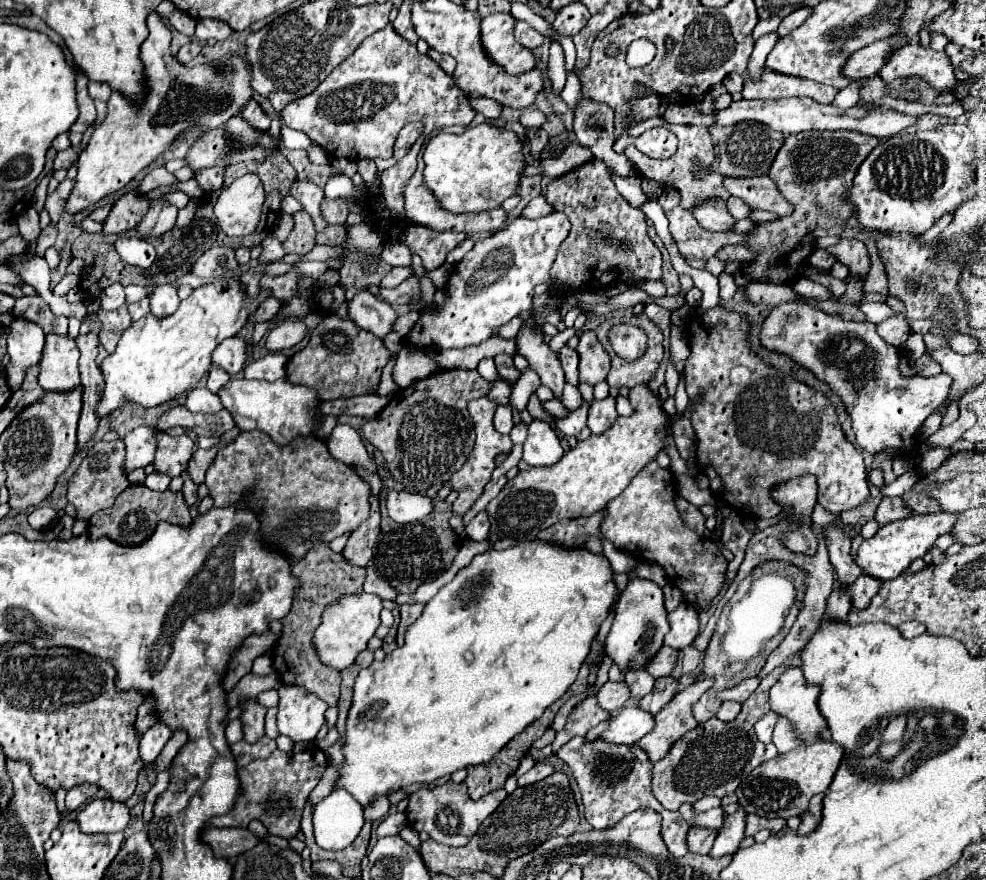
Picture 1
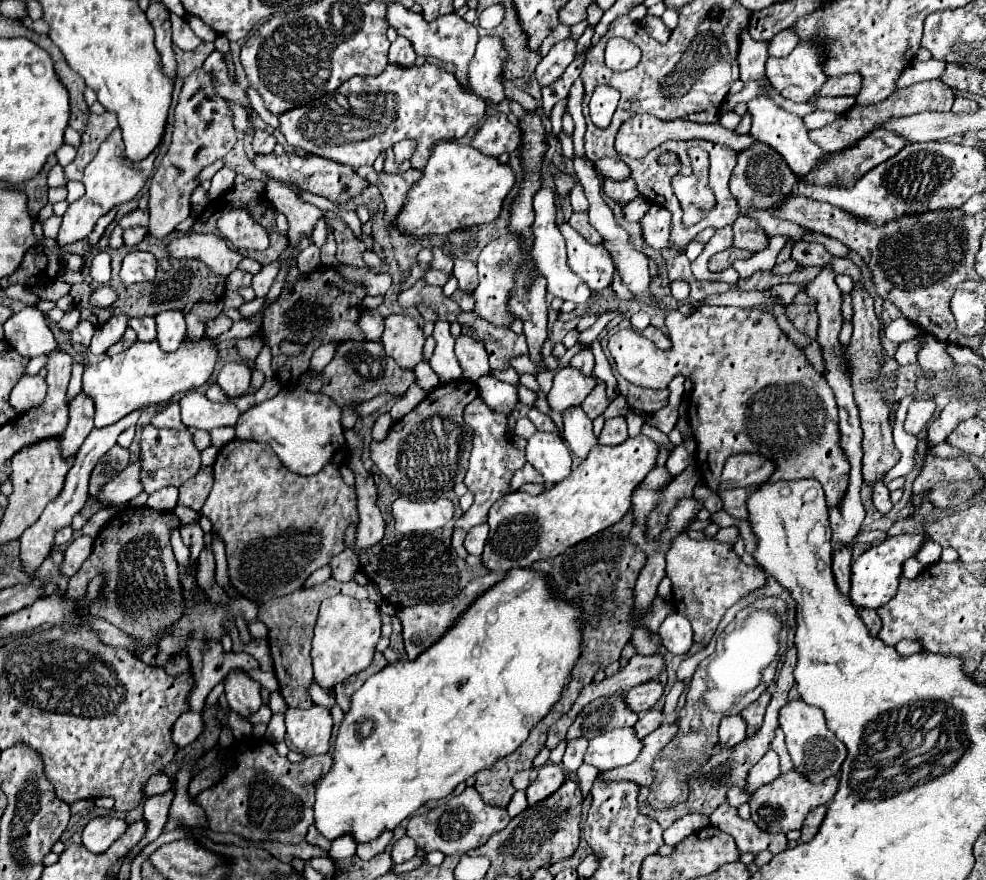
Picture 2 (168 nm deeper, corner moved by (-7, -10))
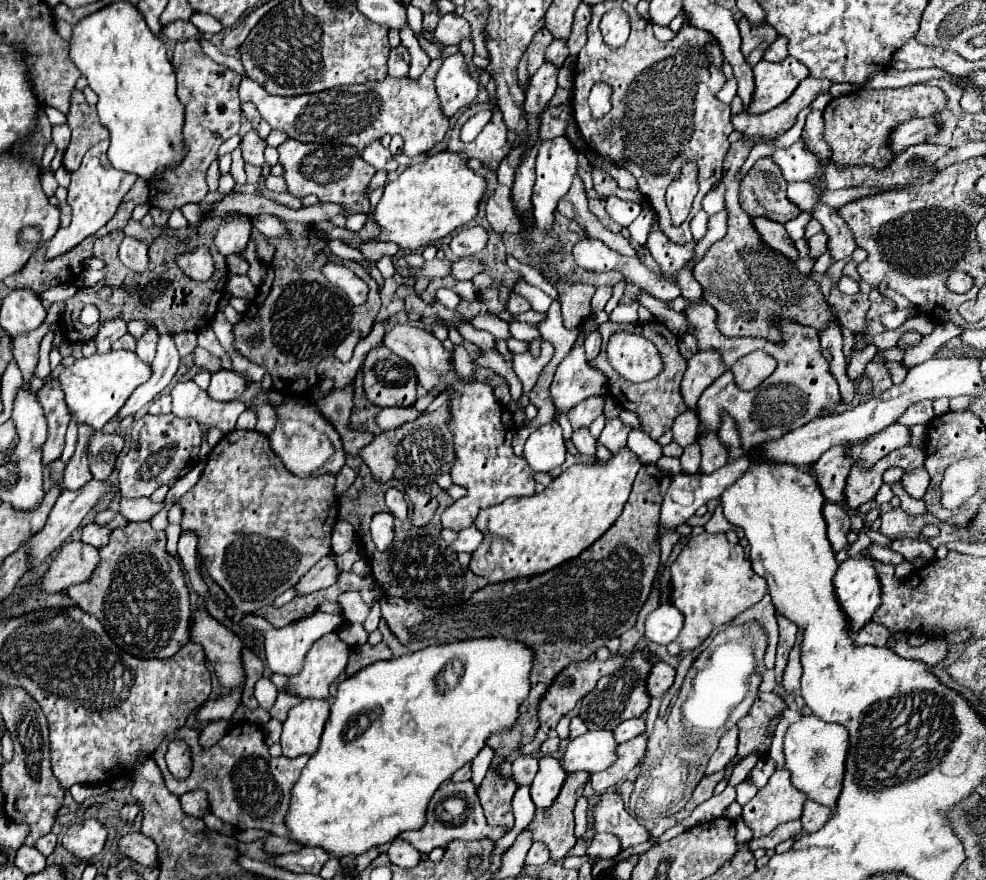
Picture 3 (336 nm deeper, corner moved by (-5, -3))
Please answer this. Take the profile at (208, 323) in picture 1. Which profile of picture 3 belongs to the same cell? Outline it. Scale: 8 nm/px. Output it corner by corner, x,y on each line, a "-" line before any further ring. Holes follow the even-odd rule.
107,351
95,353
91,357
83,357
69,365
61,375
59,383
65,393
65,403
69,413
75,417
79,425
89,425
93,429
103,429
119,409
125,405
129,395
149,379
151,367
141,363
131,351

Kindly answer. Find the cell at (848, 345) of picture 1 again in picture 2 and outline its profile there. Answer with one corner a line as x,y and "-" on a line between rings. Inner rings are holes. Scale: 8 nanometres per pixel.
917,400
917,402
913,402
909,406
909,410
907,410
907,418
905,418
905,424
903,424
905,432
919,434
931,422
931,418
935,414
935,408
937,406
935,406
933,400

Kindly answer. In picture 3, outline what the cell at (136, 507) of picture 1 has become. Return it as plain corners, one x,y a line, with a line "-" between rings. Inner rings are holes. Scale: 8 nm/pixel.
149,521
129,523
123,529
111,533
111,541
105,549
99,549
101,567
97,567
93,579
83,585
73,585
67,589
69,597
85,611
95,615
105,627
107,635
127,653
141,659
165,659
175,655
185,643
189,643
189,591
183,581
183,571
179,561
171,557
165,549
165,533
153,531

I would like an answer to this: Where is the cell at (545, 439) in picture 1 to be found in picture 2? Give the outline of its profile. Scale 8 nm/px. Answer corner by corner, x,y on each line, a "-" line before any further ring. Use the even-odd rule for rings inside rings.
535,432
527,440
527,462
543,476
545,484
557,484
571,474
571,452
559,434

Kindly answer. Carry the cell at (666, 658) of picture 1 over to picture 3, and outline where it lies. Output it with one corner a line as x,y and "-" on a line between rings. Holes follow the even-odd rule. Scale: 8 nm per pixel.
615,655
615,657
607,659
607,661
599,661
599,659
595,659
593,663
591,663
591,661
581,661
581,663
571,663
569,667
561,669
561,675
557,675
557,677
553,679
553,683
547,687
545,695
541,697
539,709
537,709
539,723
541,723
543,727
547,725
547,731
545,731
545,733
547,733
547,741
541,745
541,753
543,753
543,755
553,755
553,753
559,749
559,737
557,737
557,731
555,731
559,719
561,719
565,713
569,713
569,711
577,705
577,701
579,701
581,697
585,697
585,693
591,691
591,689
597,685
597,681
599,681
603,675
609,675
609,673
613,673
617,667
621,667
621,661
623,661
623,657
621,657
621,655

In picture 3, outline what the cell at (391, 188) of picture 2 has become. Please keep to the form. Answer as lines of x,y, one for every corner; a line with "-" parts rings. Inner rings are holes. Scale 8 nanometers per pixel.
379,139
371,141
371,143
363,149
361,155
363,155
363,159
365,159
369,165
373,165
375,169
383,169
383,171
395,171
395,169
397,169
395,157
389,153
389,149
385,149
385,147
381,145

